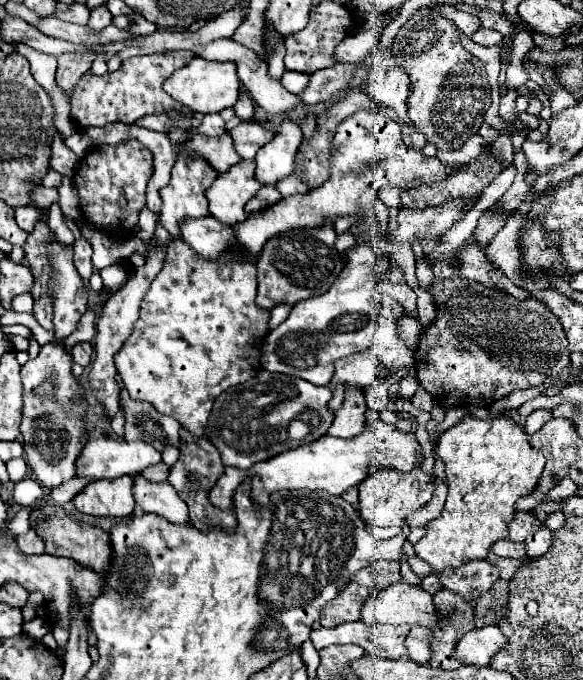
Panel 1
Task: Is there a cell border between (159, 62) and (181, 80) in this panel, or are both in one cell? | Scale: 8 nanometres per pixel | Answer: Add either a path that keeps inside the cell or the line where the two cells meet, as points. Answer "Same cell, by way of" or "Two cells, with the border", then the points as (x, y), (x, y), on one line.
Two cells, with the border (187, 107), (175, 102), (163, 90), (163, 84), (165, 80), (169, 79), (169, 76), (185, 67), (196, 57)

